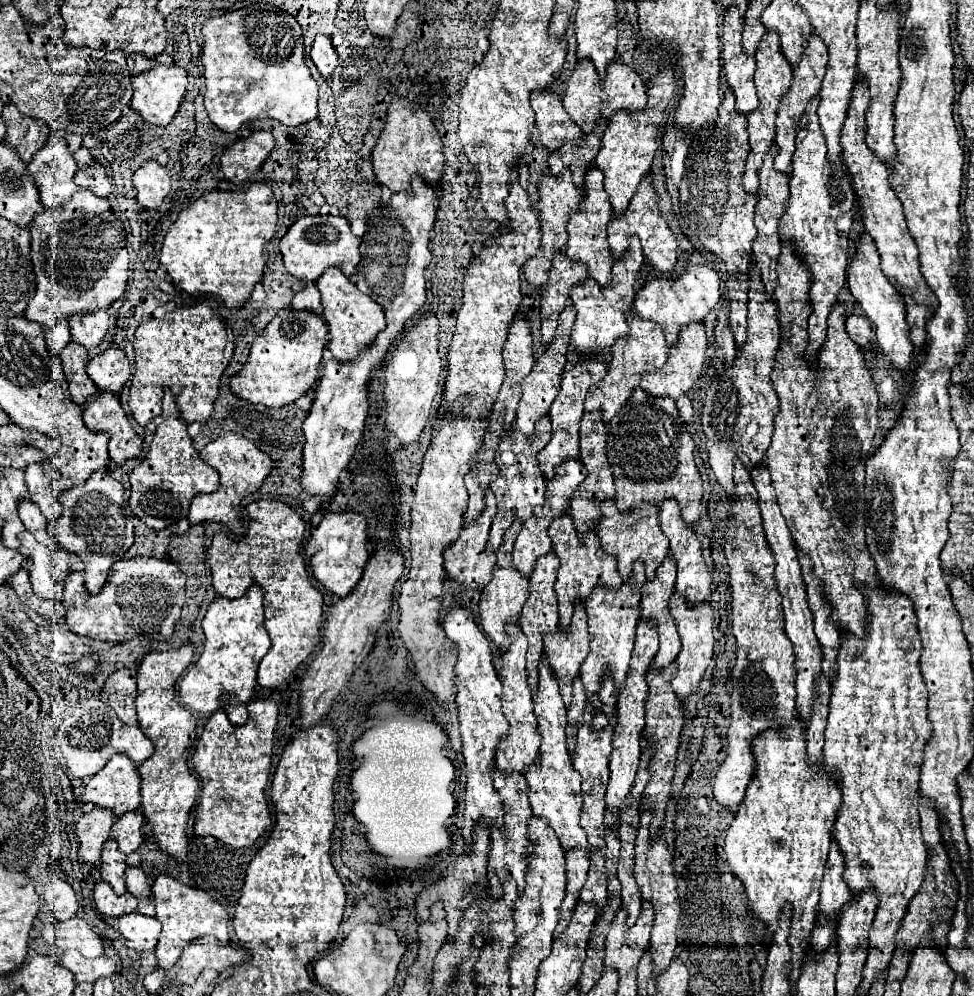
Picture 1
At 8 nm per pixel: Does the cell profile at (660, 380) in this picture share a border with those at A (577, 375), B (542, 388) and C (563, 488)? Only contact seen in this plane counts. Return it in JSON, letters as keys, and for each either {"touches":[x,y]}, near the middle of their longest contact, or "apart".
{"A":"apart","B":"apart","C":"apart"}

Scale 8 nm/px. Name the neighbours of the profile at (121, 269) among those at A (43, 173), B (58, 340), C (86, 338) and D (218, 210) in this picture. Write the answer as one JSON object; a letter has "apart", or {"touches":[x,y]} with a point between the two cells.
{"A":{"touches":[63,203]},"B":{"touches":[57,323]},"C":{"touches":[81,314]},"D":"apart"}

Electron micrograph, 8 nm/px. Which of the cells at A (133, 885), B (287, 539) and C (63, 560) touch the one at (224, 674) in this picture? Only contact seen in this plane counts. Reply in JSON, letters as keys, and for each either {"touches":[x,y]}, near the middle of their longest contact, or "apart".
{"A":"apart","B":{"touches":[263,621]},"C":"apart"}

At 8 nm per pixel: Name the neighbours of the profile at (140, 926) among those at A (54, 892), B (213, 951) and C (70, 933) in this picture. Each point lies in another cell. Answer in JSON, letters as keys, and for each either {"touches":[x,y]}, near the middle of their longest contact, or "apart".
{"A":"apart","B":"apart","C":"apart"}

